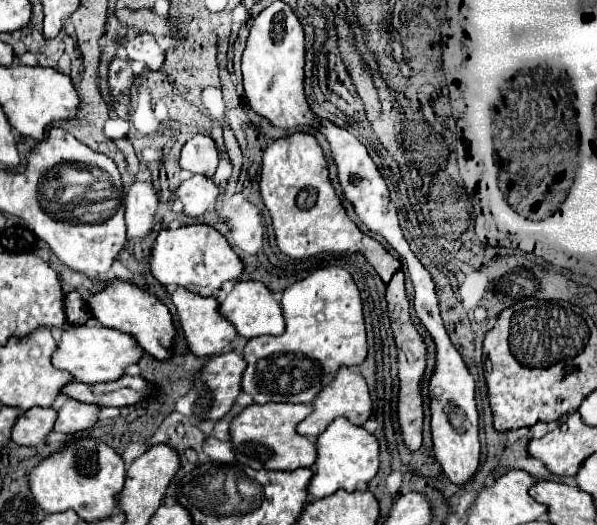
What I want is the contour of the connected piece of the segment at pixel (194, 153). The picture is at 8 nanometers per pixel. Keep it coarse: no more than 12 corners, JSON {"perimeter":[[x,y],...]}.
{"perimeter":[[207,135],[191,137],[179,155],[185,171],[213,177],[219,151]]}

